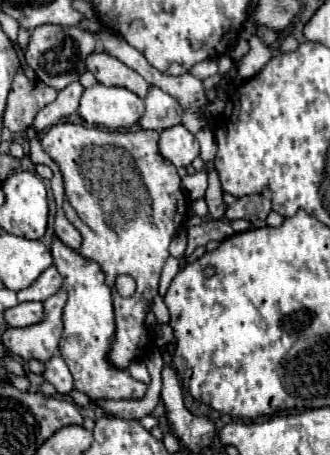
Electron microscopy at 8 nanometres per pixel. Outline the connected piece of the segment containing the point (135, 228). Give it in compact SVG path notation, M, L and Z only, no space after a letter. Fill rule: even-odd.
M58 123L42 135L40 143L60 167L65 198L62 209L66 219L82 235L80 253L84 259L96 261L106 275L116 313L116 337L110 349L110 361L126 369L130 361L144 355L148 345L144 343L148 337L144 319L152 297L158 293L160 273L168 259L168 245L176 233L176 211L178 227L188 213L180 175L172 163L166 163L158 155L156 131L109 131L102 127ZM116 271L134 275L138 289L132 297L124 299L118 295L114 287Z

